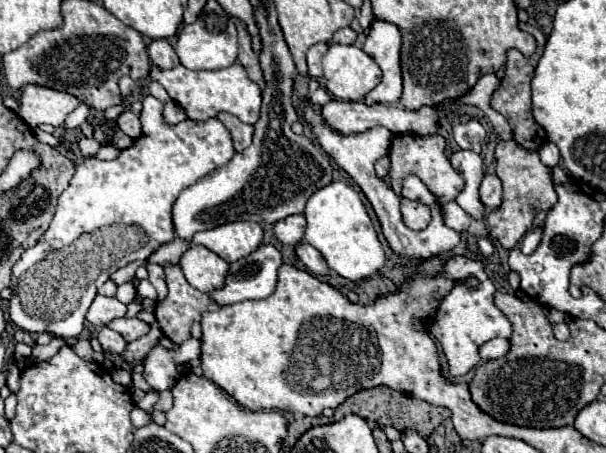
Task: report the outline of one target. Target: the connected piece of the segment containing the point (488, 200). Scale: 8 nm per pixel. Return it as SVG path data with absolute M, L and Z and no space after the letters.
M486 174L480 186L480 200L488 208L498 208L502 202L502 184L496 174Z

